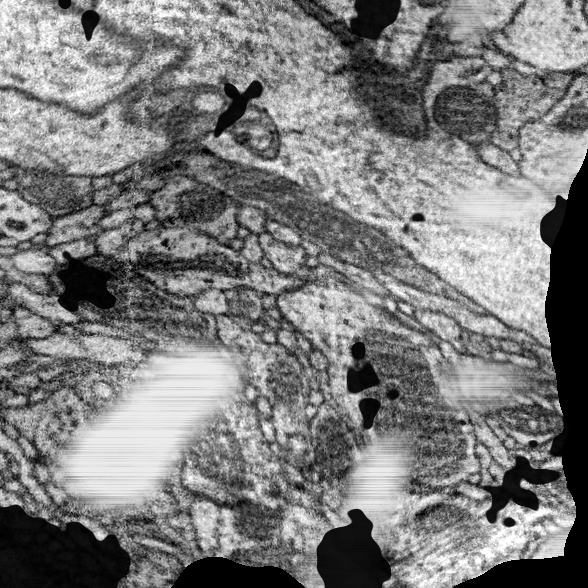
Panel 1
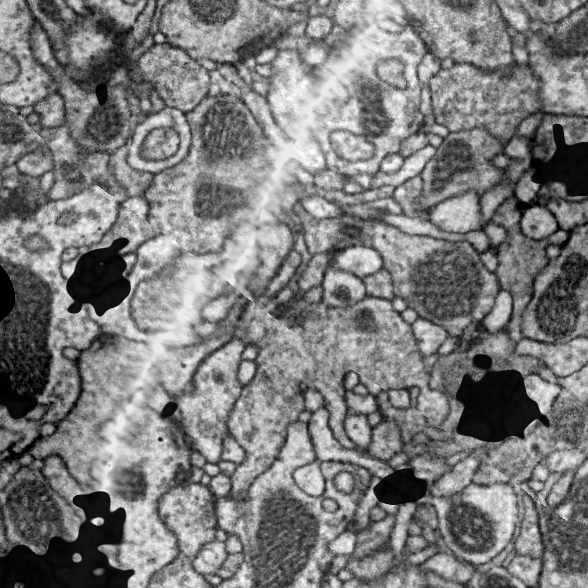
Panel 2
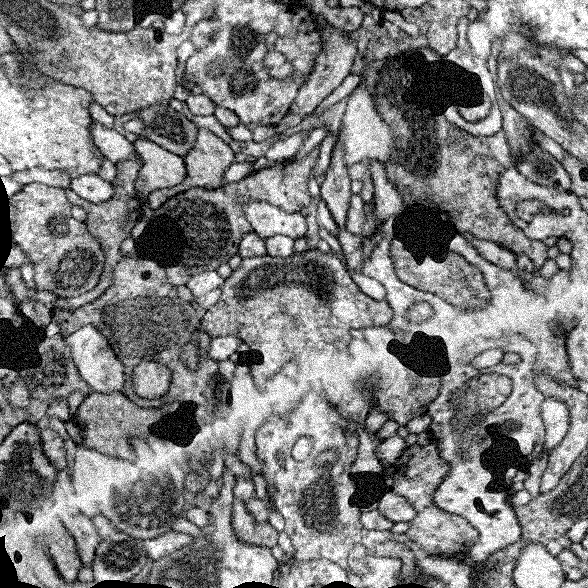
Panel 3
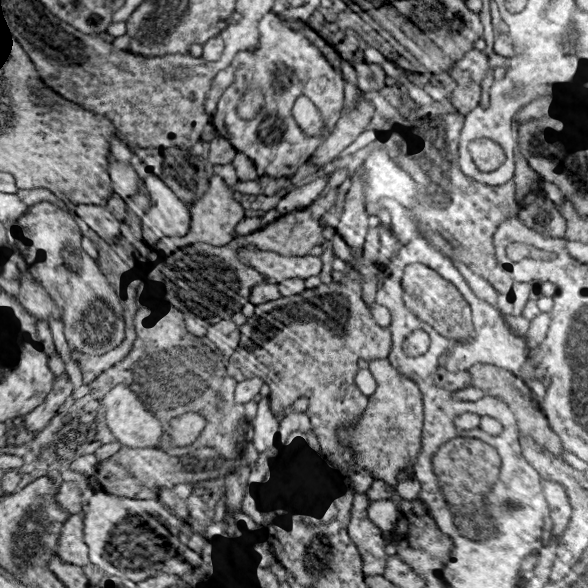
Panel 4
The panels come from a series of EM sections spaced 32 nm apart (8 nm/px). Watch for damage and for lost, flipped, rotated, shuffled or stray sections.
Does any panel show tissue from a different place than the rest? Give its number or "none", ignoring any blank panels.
1

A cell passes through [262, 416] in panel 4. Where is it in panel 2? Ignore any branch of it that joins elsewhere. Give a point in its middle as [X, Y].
[358, 430]

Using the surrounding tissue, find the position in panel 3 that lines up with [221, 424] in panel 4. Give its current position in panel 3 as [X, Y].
[192, 379]

